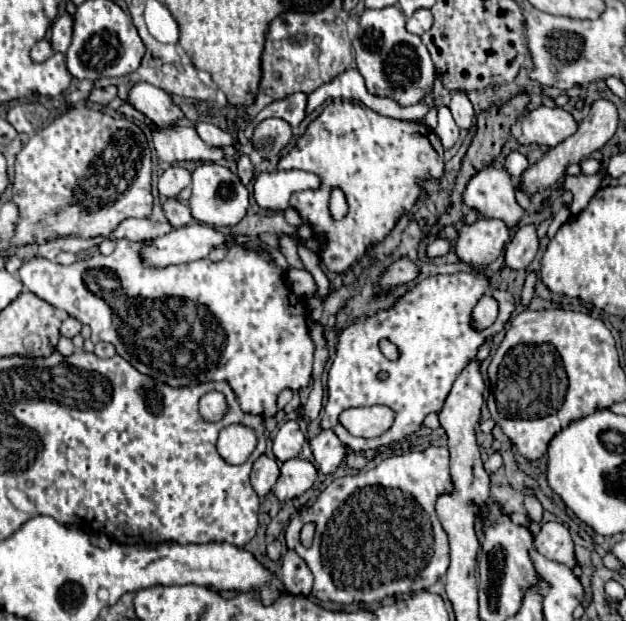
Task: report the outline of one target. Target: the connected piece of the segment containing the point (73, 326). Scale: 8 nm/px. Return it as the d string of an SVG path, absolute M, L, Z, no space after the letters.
M67 316L67 318L63 320L63 324L61 324L61 334L67 336L67 338L73 338L75 334L81 332L81 326L83 326L83 324L81 324L77 318Z

